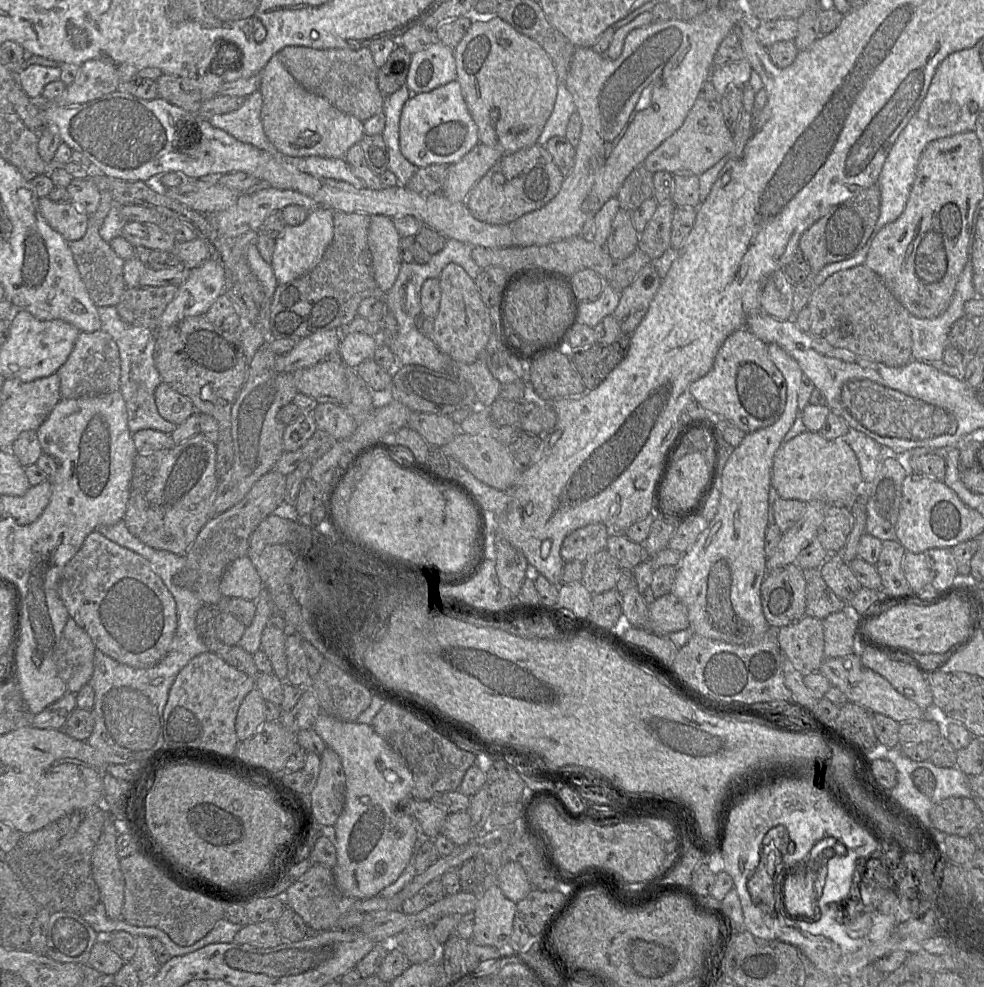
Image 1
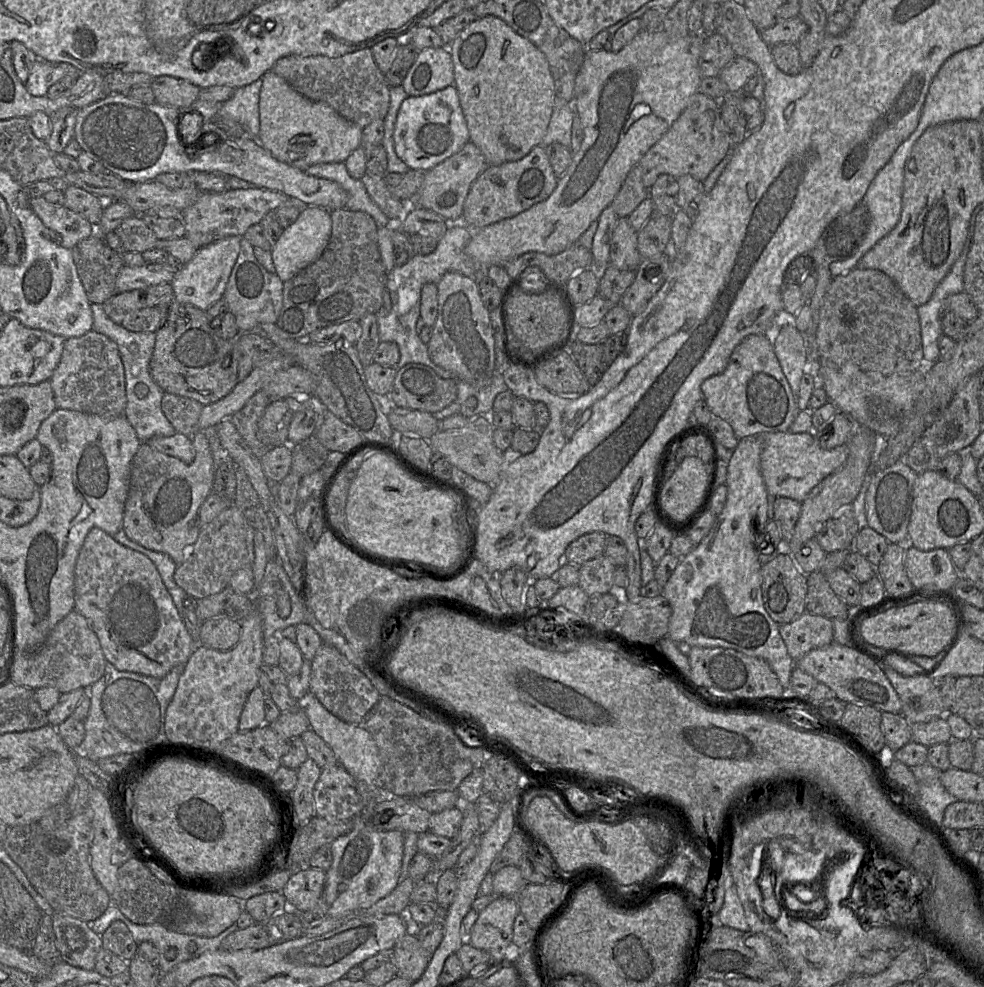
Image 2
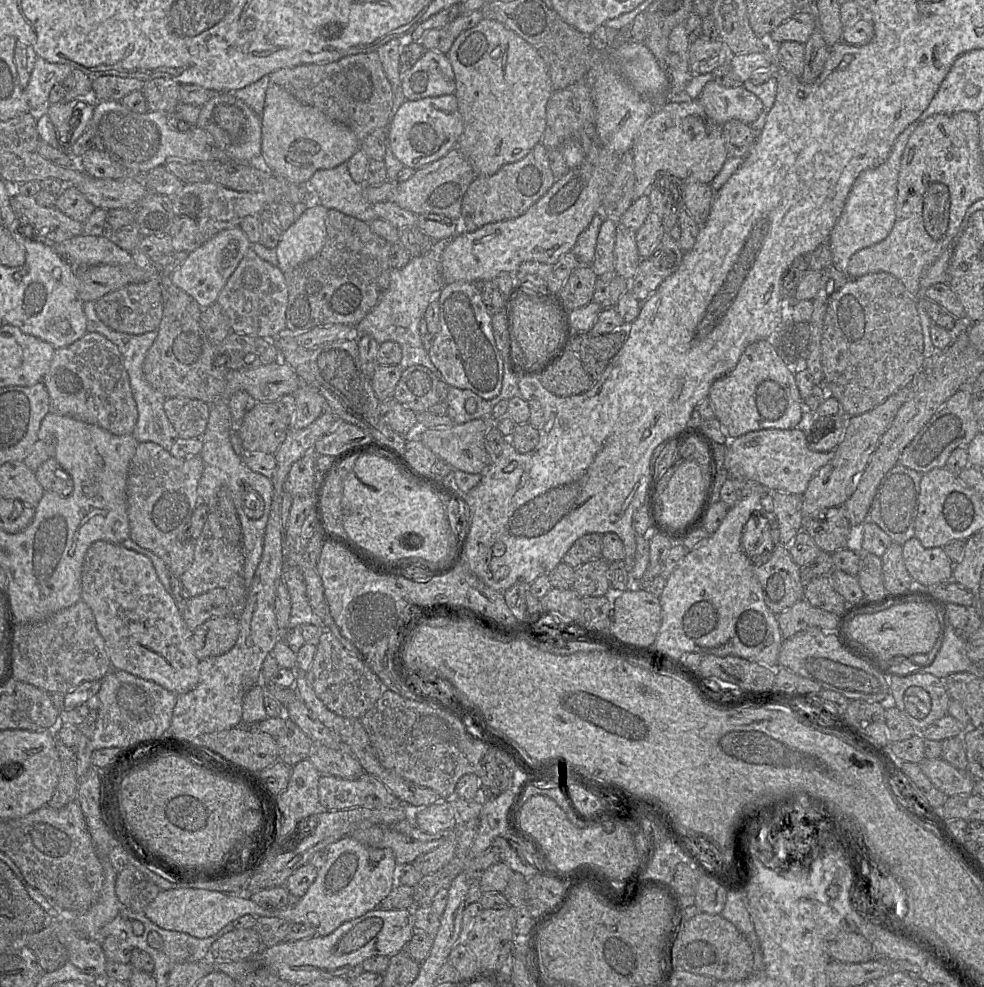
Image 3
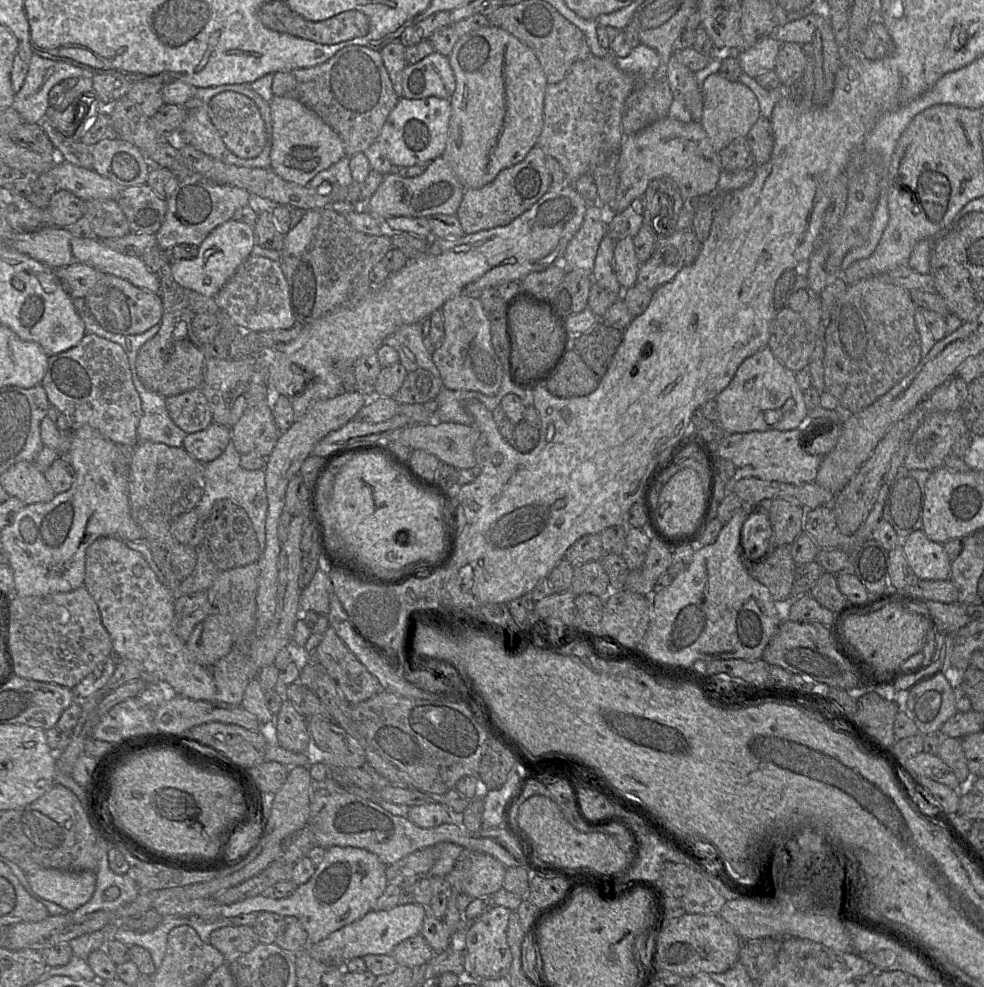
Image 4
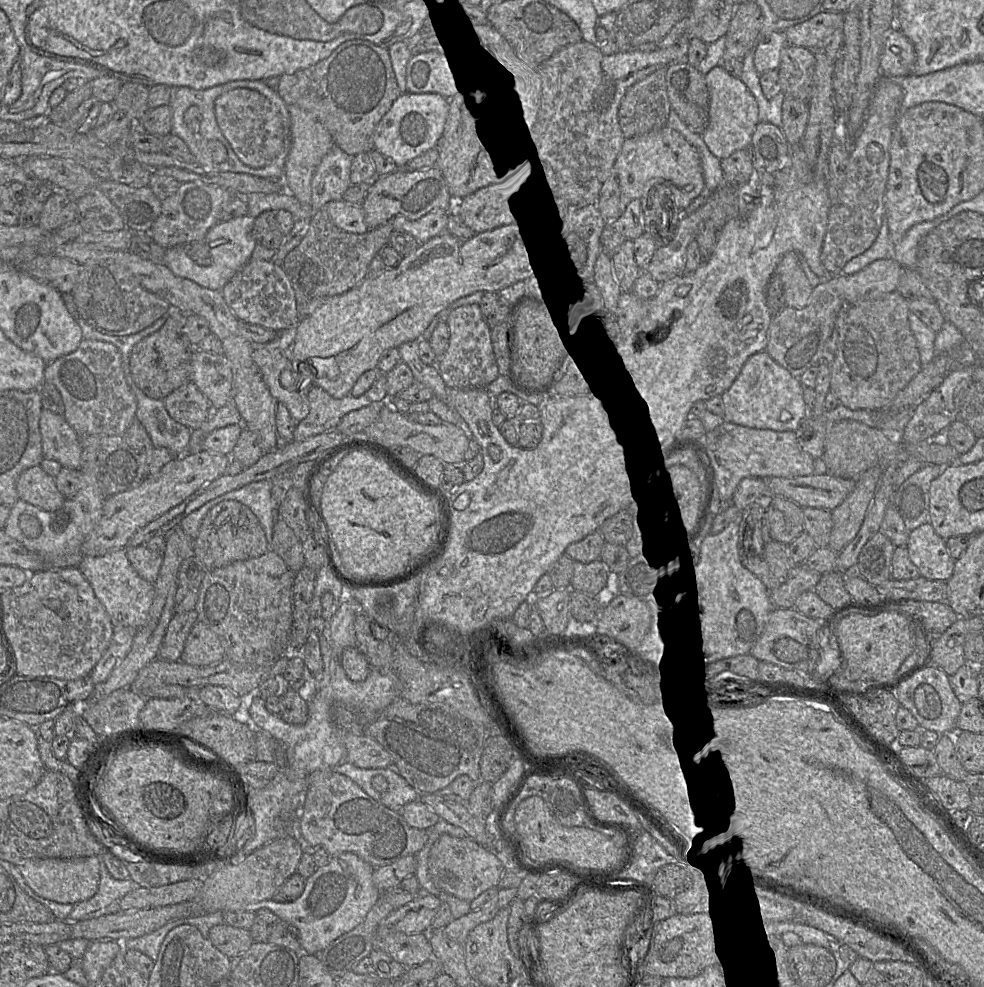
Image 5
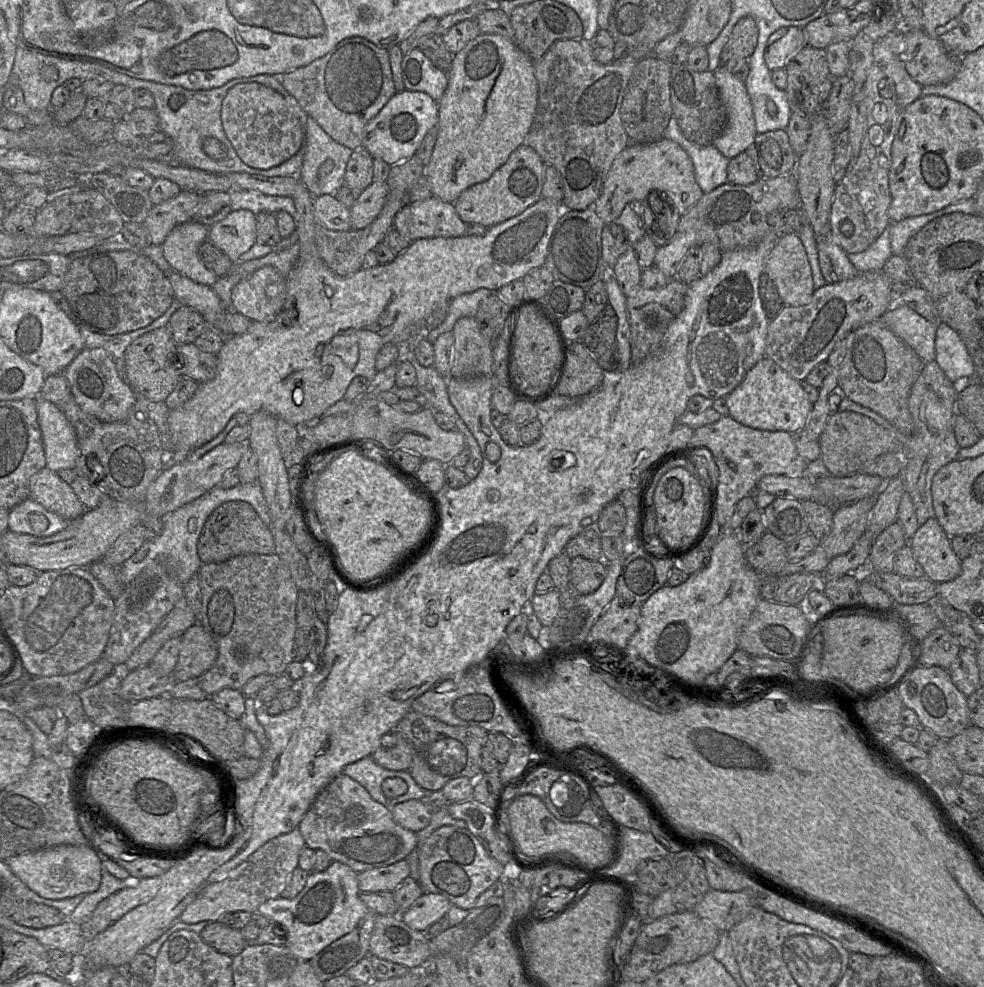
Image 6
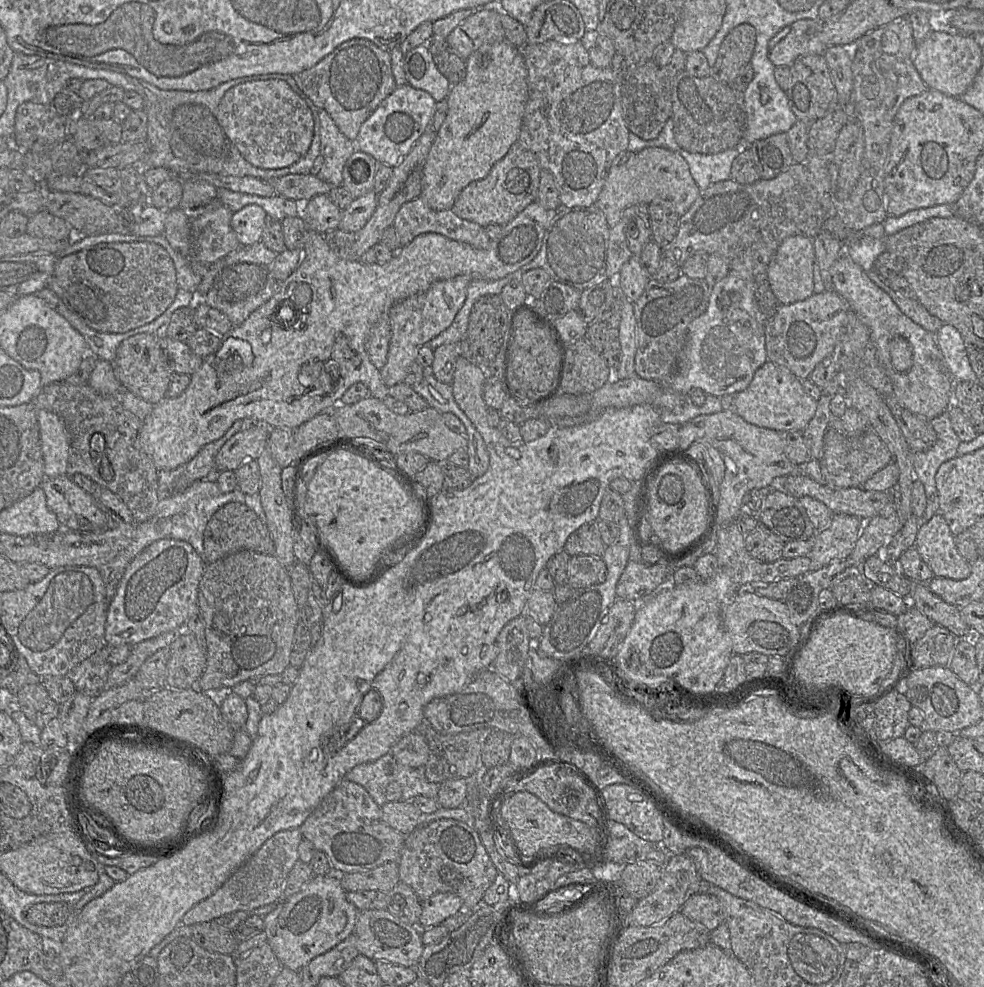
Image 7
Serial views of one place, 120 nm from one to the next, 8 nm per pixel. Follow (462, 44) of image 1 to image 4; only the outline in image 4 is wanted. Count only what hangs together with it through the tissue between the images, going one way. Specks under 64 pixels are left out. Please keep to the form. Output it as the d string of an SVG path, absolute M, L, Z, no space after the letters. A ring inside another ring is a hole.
M491 25L459 37L448 61L456 87L449 99L451 115L446 146L441 156L465 189L482 188L491 183L501 170L521 162L537 145L543 128L544 97L548 82L534 52L509 32Z

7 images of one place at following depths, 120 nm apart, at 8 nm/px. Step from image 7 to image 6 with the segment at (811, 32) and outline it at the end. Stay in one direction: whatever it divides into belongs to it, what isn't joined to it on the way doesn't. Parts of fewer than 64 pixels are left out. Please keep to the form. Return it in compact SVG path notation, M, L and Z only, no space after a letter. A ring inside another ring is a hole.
M788 26L786 34L765 49L764 59L768 68L771 71L785 68L804 46L807 44L802 28Z

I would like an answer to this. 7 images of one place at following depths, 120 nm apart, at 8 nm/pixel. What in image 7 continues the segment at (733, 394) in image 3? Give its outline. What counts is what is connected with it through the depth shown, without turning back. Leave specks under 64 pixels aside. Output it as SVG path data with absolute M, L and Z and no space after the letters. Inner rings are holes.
M769 360L757 369L749 386L735 394L735 402L736 413L746 422L778 432L803 432L817 409L817 400L804 391L802 380Z

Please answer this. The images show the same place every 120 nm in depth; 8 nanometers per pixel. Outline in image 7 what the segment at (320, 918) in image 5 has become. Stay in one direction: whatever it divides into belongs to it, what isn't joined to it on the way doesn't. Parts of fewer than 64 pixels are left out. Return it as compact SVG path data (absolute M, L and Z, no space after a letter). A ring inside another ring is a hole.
M337 873L316 876L298 892L290 897L282 894L278 906L264 917L264 931L267 943L284 967L293 971L300 971L315 957L326 953L351 933L354 932L359 910L346 898L346 891L341 885L340 875Z

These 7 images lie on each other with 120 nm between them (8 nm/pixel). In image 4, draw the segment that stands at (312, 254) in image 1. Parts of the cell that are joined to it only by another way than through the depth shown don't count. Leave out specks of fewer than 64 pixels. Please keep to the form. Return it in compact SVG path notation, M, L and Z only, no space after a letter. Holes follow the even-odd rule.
M307 210L301 221L284 235L282 254L300 255L310 246L320 223L320 210Z

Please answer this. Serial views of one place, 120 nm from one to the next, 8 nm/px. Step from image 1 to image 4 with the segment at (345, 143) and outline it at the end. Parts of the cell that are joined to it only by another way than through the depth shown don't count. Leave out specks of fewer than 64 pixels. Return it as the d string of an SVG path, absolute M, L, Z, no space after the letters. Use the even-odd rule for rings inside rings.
M274 95L270 108L273 126L270 168L282 179L306 186L319 172L346 156L337 132L298 100Z

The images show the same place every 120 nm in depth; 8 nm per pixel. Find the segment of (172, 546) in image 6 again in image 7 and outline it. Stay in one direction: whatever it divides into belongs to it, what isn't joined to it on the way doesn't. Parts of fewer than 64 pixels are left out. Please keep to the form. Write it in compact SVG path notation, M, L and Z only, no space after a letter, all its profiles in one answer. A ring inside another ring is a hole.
M185 465L173 470L160 470L158 473L160 500L156 507L155 514L147 521L135 523L134 535L130 545L117 555L110 563L99 568L109 601L114 597L119 583L131 561L153 542L160 539L183 540L192 545L197 554L206 563L204 552L204 530L212 515L222 506L229 502L240 502L250 507L263 521L266 522L266 515L263 510L260 494L245 494L239 489L231 492L222 492L214 477L201 479L193 482L186 490L179 493L172 493L172 485L184 473Z

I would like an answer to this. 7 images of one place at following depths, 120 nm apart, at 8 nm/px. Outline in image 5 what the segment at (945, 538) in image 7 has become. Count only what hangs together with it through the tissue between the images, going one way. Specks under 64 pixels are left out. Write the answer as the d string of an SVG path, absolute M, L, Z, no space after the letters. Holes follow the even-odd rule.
M930 523L910 531L906 548L921 577L947 581L952 576L955 560L949 555L945 540L936 534Z

